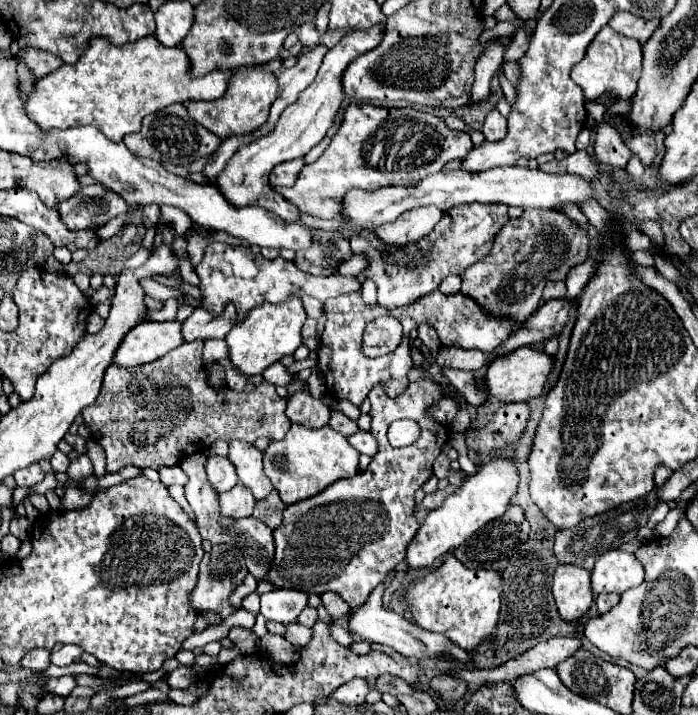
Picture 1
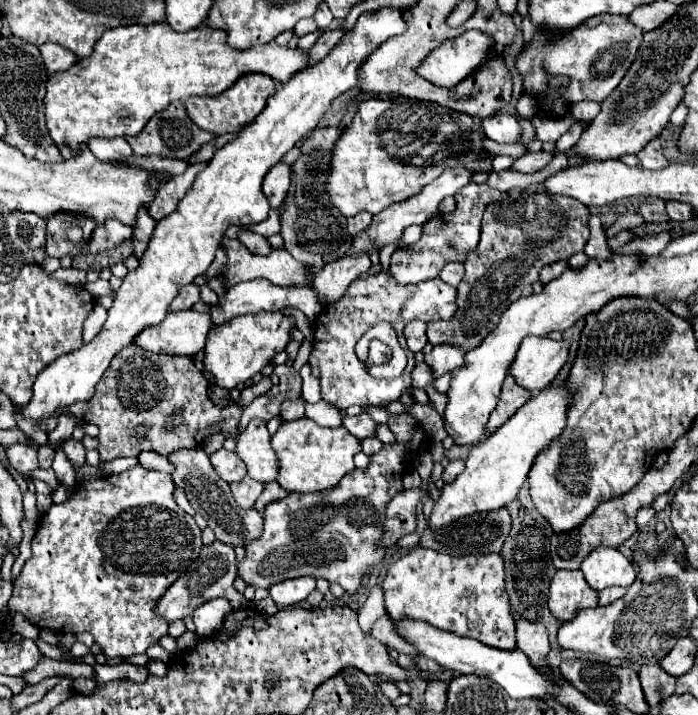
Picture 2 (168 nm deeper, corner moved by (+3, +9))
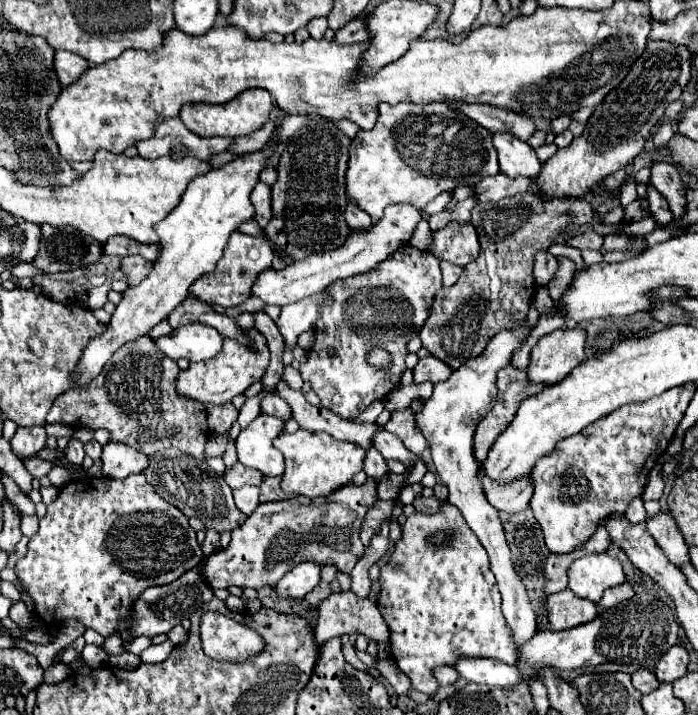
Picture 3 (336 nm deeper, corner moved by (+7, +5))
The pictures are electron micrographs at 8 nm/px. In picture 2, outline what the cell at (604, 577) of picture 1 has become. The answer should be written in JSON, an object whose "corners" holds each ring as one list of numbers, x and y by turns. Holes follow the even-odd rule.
{"corners":[[599,547,595,549,583,563,581,571,587,579,587,583,601,591,605,587,629,587,635,581,635,569,631,561,613,547]]}

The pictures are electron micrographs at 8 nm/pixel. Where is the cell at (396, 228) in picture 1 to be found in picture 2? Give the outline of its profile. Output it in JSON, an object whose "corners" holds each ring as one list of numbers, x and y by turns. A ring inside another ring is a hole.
{"corners":[[353,253,345,255,339,261,327,263,315,279,315,289,327,297,329,303,337,301,349,287,351,281,357,279,359,273,369,271,369,253]]}

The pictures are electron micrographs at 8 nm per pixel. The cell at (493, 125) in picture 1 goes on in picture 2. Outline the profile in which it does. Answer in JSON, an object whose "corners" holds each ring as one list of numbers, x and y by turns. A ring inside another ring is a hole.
{"corners":[[495,113,493,117,483,121,483,131,489,139,497,143,515,143,521,135,521,127,513,115]]}

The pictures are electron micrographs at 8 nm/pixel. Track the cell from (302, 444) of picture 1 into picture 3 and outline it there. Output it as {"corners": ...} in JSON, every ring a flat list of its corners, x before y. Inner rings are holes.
{"corners":[[299,429,297,433,281,433,275,439,275,447,285,455,285,473,281,489,285,493,305,495,305,497,327,497,333,491,349,485,353,477,363,471,365,449,357,443,337,441,327,433,309,433]]}

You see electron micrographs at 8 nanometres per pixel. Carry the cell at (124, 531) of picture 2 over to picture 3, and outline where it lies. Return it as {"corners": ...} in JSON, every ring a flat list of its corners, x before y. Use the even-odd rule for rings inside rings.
{"corners":[[141,473,125,479,83,477,59,489,59,497,47,507,47,515,39,521,39,531,27,545,27,555,15,565,15,573,35,599,35,615,47,629,73,617,103,637,119,629,123,641,131,641,125,619,139,593,151,585,175,581,201,559,203,551,189,519,177,507,163,501]]}

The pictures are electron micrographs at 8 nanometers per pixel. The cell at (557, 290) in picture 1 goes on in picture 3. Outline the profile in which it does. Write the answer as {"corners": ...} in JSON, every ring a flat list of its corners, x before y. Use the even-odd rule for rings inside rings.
{"corners":[[549,251,539,253,537,261,535,261,535,267,533,267,533,275,535,275,537,283,547,285,553,279,555,271,557,271,557,259]]}

